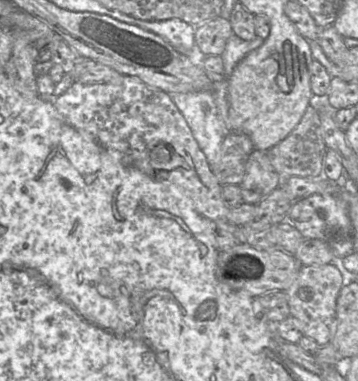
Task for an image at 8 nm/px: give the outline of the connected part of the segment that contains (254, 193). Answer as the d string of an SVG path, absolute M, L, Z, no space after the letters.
M254 149L240 184L243 203L257 205L281 184L282 178L272 166L268 152Z

